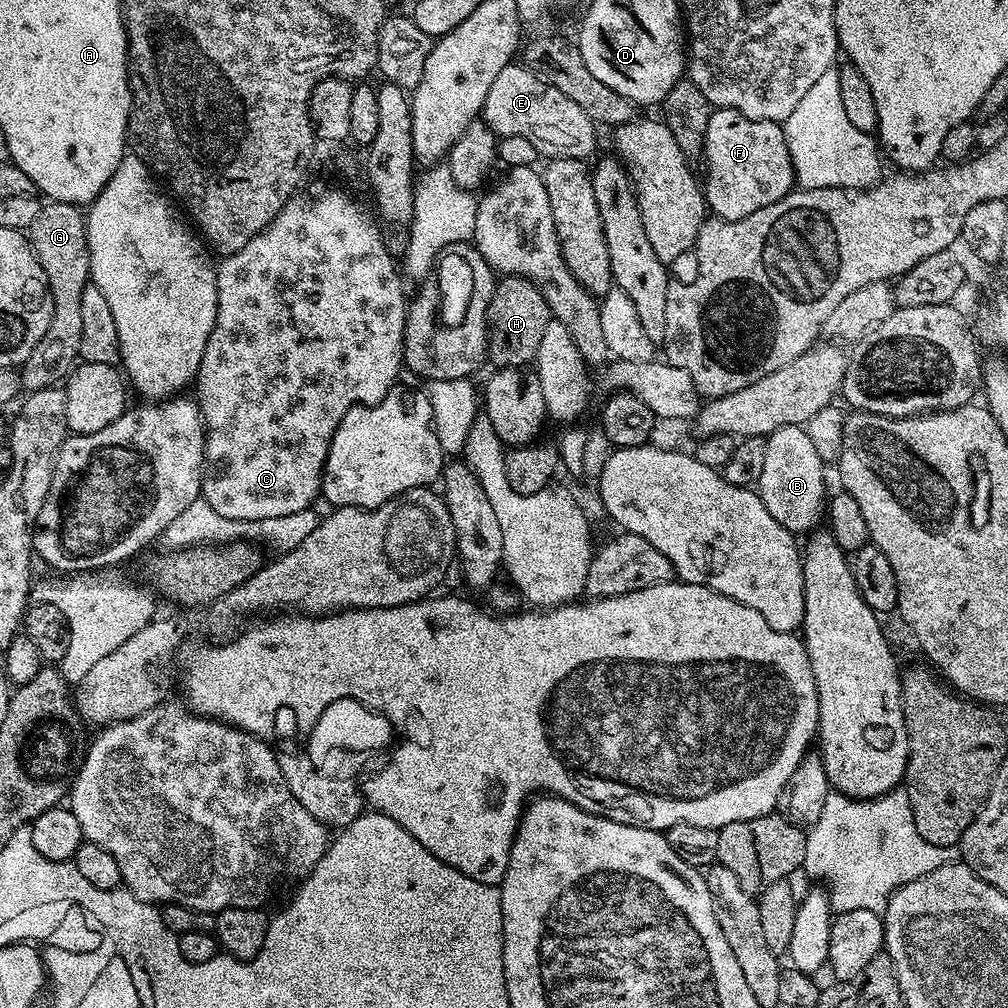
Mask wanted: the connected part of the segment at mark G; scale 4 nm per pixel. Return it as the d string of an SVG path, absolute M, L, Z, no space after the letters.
M45 203L38 210L38 218L34 218L32 225L27 228L26 235L46 274L46 282L54 302L54 314L42 342L34 346L30 358L26 358L19 369L20 383L31 393L57 387L76 367L82 338L82 290L86 290L90 283L92 271L86 216L77 205Z

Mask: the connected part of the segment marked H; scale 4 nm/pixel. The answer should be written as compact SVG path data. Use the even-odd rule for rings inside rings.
M501 275L496 281L492 302L488 307L488 355L496 368L523 368L531 365L538 354L542 334L553 319L546 298L533 281L522 276Z

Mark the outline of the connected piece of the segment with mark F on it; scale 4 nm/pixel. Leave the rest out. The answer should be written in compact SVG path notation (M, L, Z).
M718 108L708 115L703 160L708 167L708 177L702 180L704 203L718 220L746 218L787 196L796 184L783 127L775 120L746 118L733 108Z

